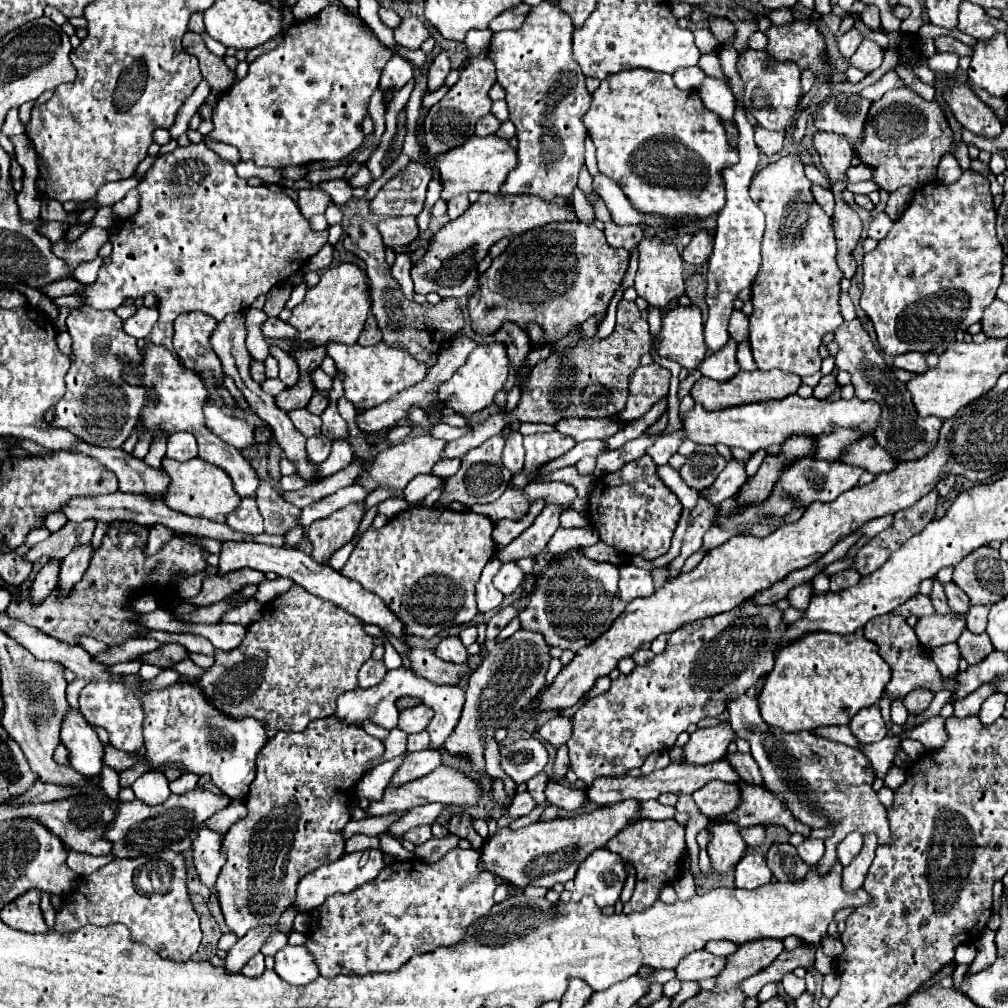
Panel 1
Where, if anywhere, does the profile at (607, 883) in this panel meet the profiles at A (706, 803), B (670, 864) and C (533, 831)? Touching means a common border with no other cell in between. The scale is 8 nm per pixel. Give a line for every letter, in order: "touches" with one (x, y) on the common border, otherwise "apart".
A: apart
B: touches (616, 853)
C: touches (585, 859)

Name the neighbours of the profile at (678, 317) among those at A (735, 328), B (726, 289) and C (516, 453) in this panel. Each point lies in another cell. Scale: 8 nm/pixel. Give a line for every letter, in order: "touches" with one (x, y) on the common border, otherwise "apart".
A: apart
B: touches (704, 338)
C: apart

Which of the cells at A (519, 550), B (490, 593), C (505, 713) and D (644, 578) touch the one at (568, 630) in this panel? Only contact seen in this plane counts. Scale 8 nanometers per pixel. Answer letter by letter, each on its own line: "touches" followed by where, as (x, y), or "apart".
A: apart
B: apart
C: touches (540, 632)
D: touches (619, 596)

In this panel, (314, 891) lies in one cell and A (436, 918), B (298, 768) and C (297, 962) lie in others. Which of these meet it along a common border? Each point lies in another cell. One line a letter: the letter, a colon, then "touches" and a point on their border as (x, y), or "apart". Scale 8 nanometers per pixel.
A: touches (349, 891)
B: touches (312, 871)
C: apart

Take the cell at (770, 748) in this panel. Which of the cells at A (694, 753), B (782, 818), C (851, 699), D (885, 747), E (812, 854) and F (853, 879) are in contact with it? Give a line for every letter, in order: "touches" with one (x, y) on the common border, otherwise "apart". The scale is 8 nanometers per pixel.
A: touches (731, 727)
B: touches (786, 807)
C: touches (775, 726)
D: touches (869, 761)
E: touches (823, 854)
F: touches (874, 834)

